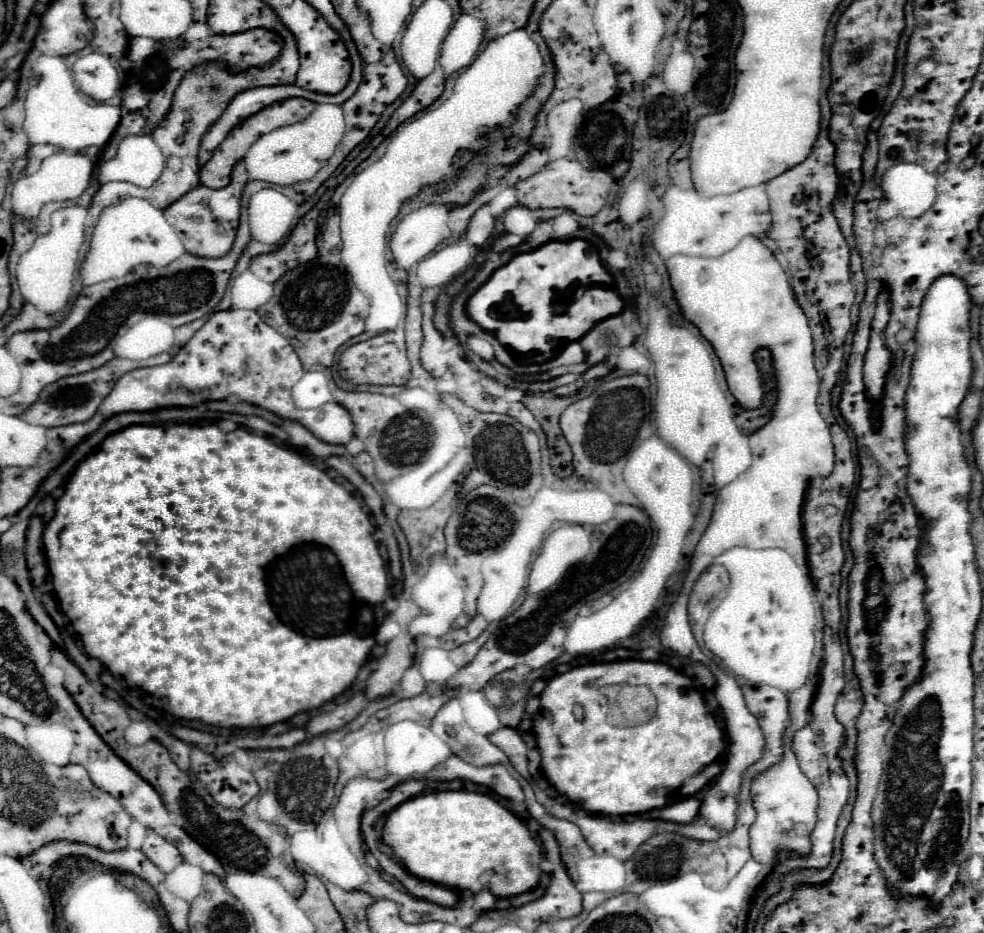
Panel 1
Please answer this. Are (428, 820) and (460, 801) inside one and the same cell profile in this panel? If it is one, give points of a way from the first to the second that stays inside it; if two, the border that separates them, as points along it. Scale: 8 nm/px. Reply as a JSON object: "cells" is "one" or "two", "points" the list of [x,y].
{"cells":"one","points":[[444,817]]}

